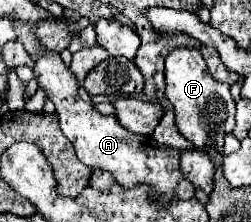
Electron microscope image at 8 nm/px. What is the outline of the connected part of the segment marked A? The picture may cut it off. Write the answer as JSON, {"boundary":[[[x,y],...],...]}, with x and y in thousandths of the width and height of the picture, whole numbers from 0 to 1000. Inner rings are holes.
{"boundary":[[[167,225],[167,252],[135,270],[135,351],[151,369],[151,396],[183,414],[183,441],[199,441],[223,477],[223,523],[239,550],[239,577],[255,613],[287,640],[303,667],[303,703],[319,730],[367,757],[406,757],[454,784],[462,820],[494,847],[518,847],[550,820],[598,829],[598,865],[614,892],[765,892],[773,838],[749,820],[749,802],[717,775],[717,676],[685,676],[677,658],[637,658],[614,640],[606,613],[550,613],[510,595],[462,523],[406,523],[382,505],[382,486],[359,459],[335,459],[311,432],[311,360],[279,324],[279,306],[247,279],[239,243],[207,243],[199,225]]]}

